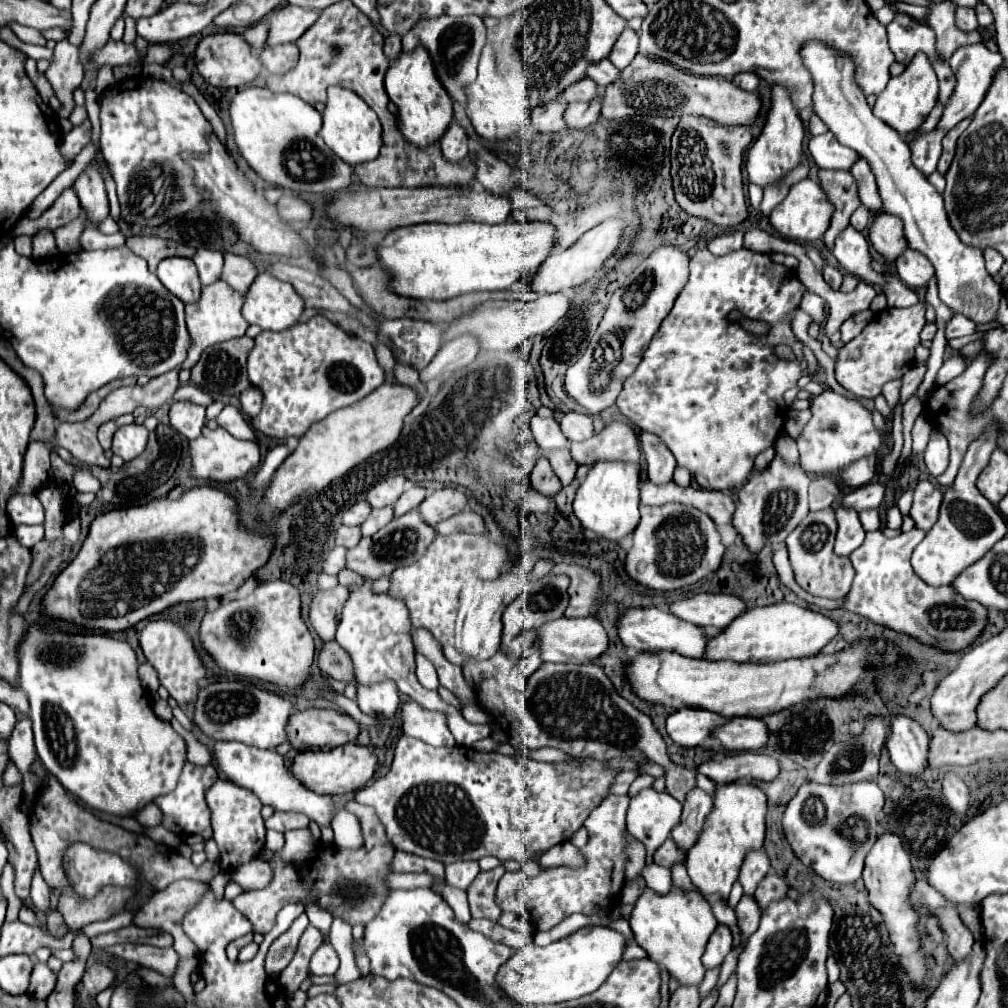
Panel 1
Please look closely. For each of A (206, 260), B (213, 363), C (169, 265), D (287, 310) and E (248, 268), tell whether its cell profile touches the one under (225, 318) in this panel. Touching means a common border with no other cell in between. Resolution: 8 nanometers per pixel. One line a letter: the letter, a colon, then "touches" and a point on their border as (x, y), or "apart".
A: touches (210, 283)
B: touches (212, 345)
C: touches (197, 298)
D: touches (241, 312)
E: touches (231, 287)

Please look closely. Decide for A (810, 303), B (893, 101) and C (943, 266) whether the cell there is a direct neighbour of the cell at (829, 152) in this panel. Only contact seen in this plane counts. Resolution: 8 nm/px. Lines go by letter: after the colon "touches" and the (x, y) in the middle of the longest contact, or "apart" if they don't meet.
A: apart
B: apart
C: touches (843, 144)

